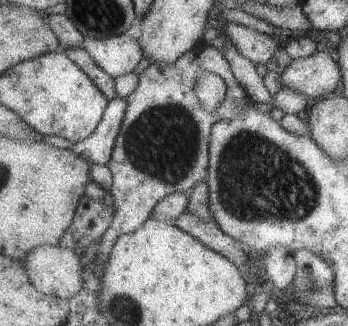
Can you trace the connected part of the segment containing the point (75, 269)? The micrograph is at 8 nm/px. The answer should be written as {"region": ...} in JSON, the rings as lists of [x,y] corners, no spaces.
{"region":[[[40,246],[24,260],[28,275],[38,291],[72,299],[84,289],[83,261],[74,250],[62,246]]]}

